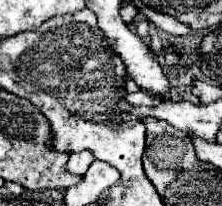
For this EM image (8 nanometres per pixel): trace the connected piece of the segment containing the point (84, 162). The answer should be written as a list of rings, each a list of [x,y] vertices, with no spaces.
[[[80,151],[80,153],[72,153],[68,163],[66,163],[66,169],[70,169],[70,173],[76,173],[76,175],[84,175],[86,169],[90,167],[90,163],[94,161],[94,153],[92,151]]]

